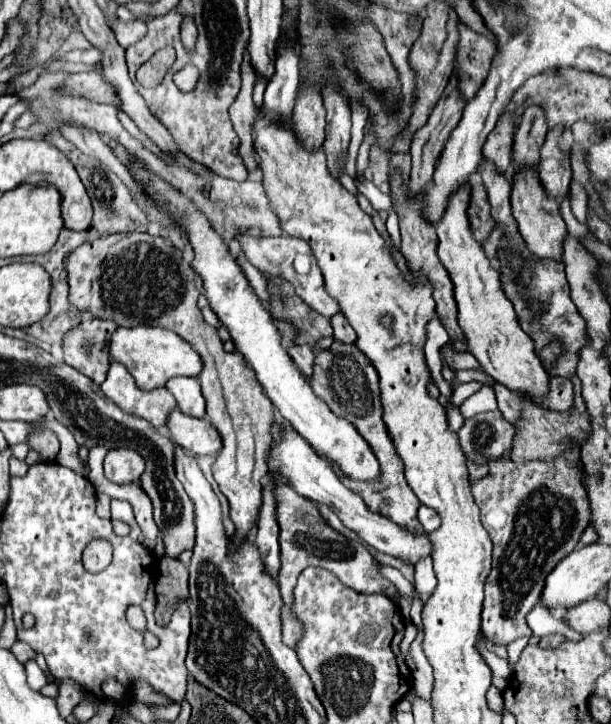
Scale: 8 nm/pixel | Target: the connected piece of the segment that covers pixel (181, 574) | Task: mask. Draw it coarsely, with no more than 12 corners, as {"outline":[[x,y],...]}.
{"outline":[[163,557],[155,579],[154,616],[166,626],[177,598],[189,596],[189,572]]}

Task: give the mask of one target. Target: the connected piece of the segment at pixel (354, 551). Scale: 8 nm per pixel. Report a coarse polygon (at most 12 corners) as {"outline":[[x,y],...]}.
{"outline":[[277,476],[283,642],[301,638],[289,614],[307,566],[357,592],[397,588],[363,544],[347,540]]}

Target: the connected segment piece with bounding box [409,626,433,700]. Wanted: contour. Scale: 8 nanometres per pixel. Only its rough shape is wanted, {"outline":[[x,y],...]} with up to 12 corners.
{"outline":[[423,628],[409,646],[413,690],[431,698],[433,668],[423,652]]}

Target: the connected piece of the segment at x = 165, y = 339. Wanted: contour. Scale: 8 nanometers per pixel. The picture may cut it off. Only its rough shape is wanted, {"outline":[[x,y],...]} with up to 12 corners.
{"outline":[[117,328],[109,354],[141,390],[197,376],[201,358],[175,332]]}

